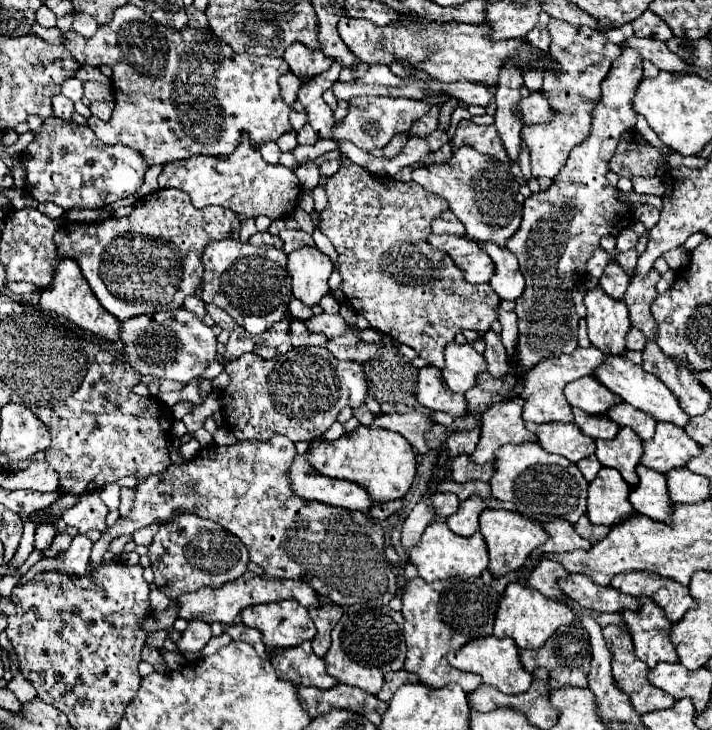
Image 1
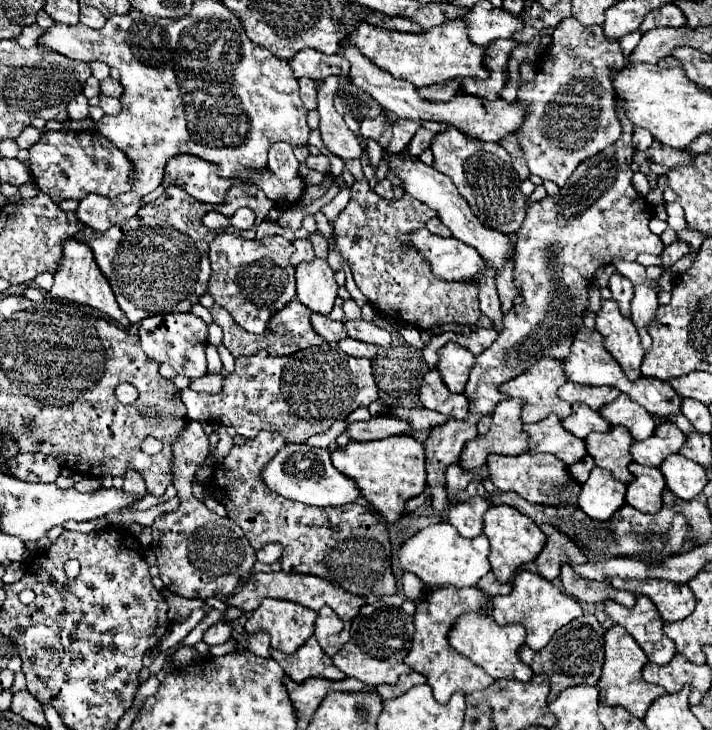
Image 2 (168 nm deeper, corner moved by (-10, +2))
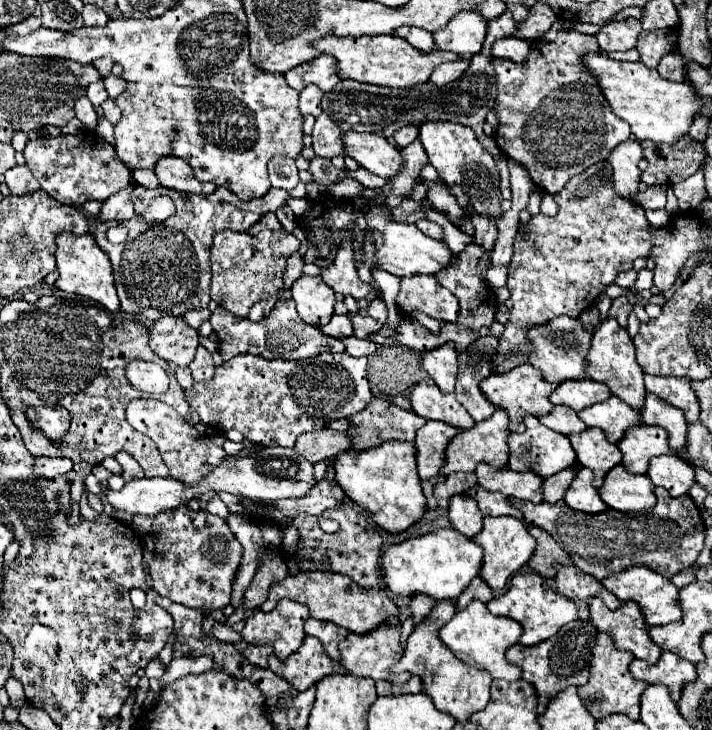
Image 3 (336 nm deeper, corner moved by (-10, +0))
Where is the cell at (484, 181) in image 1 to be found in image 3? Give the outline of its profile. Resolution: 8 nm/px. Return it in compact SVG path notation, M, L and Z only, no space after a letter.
M426 121L420 125L420 141L424 145L424 151L428 153L430 163L440 175L440 181L446 185L460 185L464 193L470 199L470 207L478 213L500 217L500 175L496 169L494 157L476 141L476 135L470 127L460 123L448 123L448 121Z

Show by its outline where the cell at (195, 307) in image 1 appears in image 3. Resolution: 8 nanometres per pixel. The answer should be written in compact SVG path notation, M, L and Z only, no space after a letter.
M192 309L192 311L188 311L182 319L192 327L192 329L198 329L200 327L200 323L204 321L204 319L208 319L210 317L210 311L208 309Z

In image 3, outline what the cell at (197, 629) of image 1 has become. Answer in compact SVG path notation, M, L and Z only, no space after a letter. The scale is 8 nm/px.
M214 623L212 625L212 635L218 639L218 641L226 641L226 643L236 643L240 641L240 633L236 633L232 627L228 625L222 625L222 623Z

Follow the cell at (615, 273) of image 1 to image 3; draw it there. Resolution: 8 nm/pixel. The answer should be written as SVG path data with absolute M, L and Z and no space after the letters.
M618 297L618 299L612 301L612 307L608 311L608 317L616 319L620 323L620 327L626 327L626 317L628 317L630 309L632 309L632 305L628 303L628 299L626 297Z

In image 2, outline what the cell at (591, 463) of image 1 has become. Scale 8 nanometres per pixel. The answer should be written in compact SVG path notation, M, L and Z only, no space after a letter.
M584 457L584 461L578 461L578 463L574 463L574 465L570 465L570 473L572 473L572 477L576 477L576 481L580 481L580 483L584 483L586 479L588 479L588 475L590 475L590 471L596 467L596 463L594 463L594 457Z

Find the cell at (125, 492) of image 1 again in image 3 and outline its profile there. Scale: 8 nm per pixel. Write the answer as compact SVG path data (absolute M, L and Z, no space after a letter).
M120 451L120 453L116 455L116 461L118 461L120 467L122 467L122 477L124 477L124 481L132 481L132 479L140 479L140 477L144 477L142 467L138 465L138 461L136 461L130 453Z

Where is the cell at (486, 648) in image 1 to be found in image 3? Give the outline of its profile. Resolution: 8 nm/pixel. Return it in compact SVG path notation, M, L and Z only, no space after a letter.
M474 599L464 611L456 611L456 615L438 631L442 643L462 661L468 663L470 667L484 669L492 675L492 679L506 679L506 681L516 681L520 679L520 669L512 663L506 661L504 653L508 647L518 643L522 633L520 623L508 617L496 617L488 611L488 607Z

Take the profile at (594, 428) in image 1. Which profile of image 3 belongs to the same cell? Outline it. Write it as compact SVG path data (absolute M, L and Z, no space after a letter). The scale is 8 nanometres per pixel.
M556 405L548 415L540 417L540 423L544 423L546 427L550 427L556 433L562 435L570 435L570 433L580 433L584 431L584 423L578 419L576 411L572 411L570 407L564 405Z

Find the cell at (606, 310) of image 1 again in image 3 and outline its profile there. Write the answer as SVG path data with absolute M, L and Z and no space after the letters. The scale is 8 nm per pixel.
M606 319L600 323L596 333L592 335L590 351L586 355L586 375L598 383L606 383L610 387L610 393L620 397L624 403L634 407L636 411L644 409L644 397L646 397L646 387L644 387L644 371L636 363L636 353L634 353L632 339L626 329L622 329L614 319Z

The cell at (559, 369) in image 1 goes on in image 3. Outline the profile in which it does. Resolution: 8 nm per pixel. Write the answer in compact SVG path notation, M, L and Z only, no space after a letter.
M524 363L524 365L518 365L506 373L496 373L496 375L490 375L486 379L480 381L480 391L482 395L498 409L504 409L508 413L508 429L510 433L522 433L524 431L524 415L534 415L534 417L542 417L542 415L548 415L548 411L554 407L548 399L548 395L552 393L552 389L556 387L556 383L544 383L540 371L536 371L532 365Z

